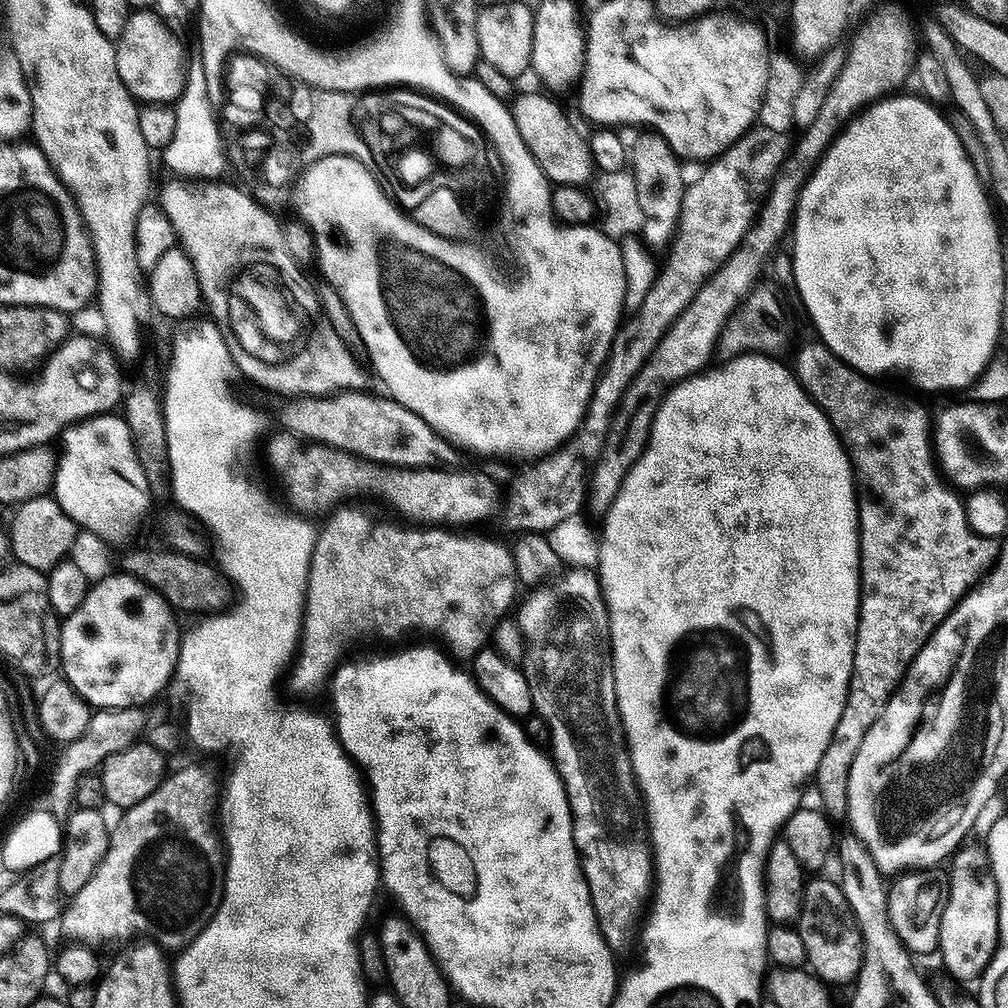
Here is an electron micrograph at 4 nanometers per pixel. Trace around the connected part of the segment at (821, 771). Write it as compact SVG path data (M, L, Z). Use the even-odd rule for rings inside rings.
M813 342L813 344L804 344L800 349L798 348L794 352L794 355L796 354L796 364L794 363L796 378L800 385L808 391L809 398L828 416L828 421L832 423L832 429L838 433L844 444L844 449L848 451L848 457L852 460L852 471L856 478L858 493L856 509L860 511L860 617L856 627L854 666L846 694L846 706L842 706L842 718L838 718L838 726L834 726L830 746L826 746L825 752L822 753L822 759L818 762L818 770L814 777L816 792L820 795L819 807L829 820L839 822L839 820L843 821L847 814L847 787L849 785L850 766L853 765L854 758L857 757L858 750L861 749L862 740L866 737L867 730L874 725L874 722L877 722L878 716L885 710L886 704L892 698L892 693L902 683L912 660L922 650L923 644L934 634L937 626L952 612L952 608L980 583L982 577L995 563L996 557L1000 553L1001 541L991 536L980 536L968 525L968 519L964 513L964 500L955 496L957 493L945 483L934 465L934 446L930 441L930 416L927 416L918 401L907 400L906 397L899 396L898 393L891 392L888 388L883 388L880 382L875 379L863 376L855 368L838 359L825 344Z

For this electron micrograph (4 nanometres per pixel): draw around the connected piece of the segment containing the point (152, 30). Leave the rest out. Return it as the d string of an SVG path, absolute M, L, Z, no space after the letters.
M136 10L129 15L126 30L122 30L122 34L114 42L118 78L122 78L126 90L137 102L171 105L180 99L186 75L186 55L184 56L183 42L176 37L176 32L171 27L173 25L156 10Z

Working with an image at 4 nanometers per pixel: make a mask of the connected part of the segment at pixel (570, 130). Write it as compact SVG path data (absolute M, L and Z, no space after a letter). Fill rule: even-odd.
M524 92L516 101L511 101L512 117L518 126L518 134L522 134L522 142L526 142L530 154L534 154L538 166L553 185L587 185L594 173L589 141L584 141L583 134L572 125L571 118L552 101L555 99L540 92Z

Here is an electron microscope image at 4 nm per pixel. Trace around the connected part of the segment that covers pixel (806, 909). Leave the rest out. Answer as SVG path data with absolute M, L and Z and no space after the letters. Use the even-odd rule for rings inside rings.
M826 878L809 879L805 883L802 910L796 927L805 943L807 965L823 982L851 985L863 964L864 938L851 906L847 904L841 885Z

